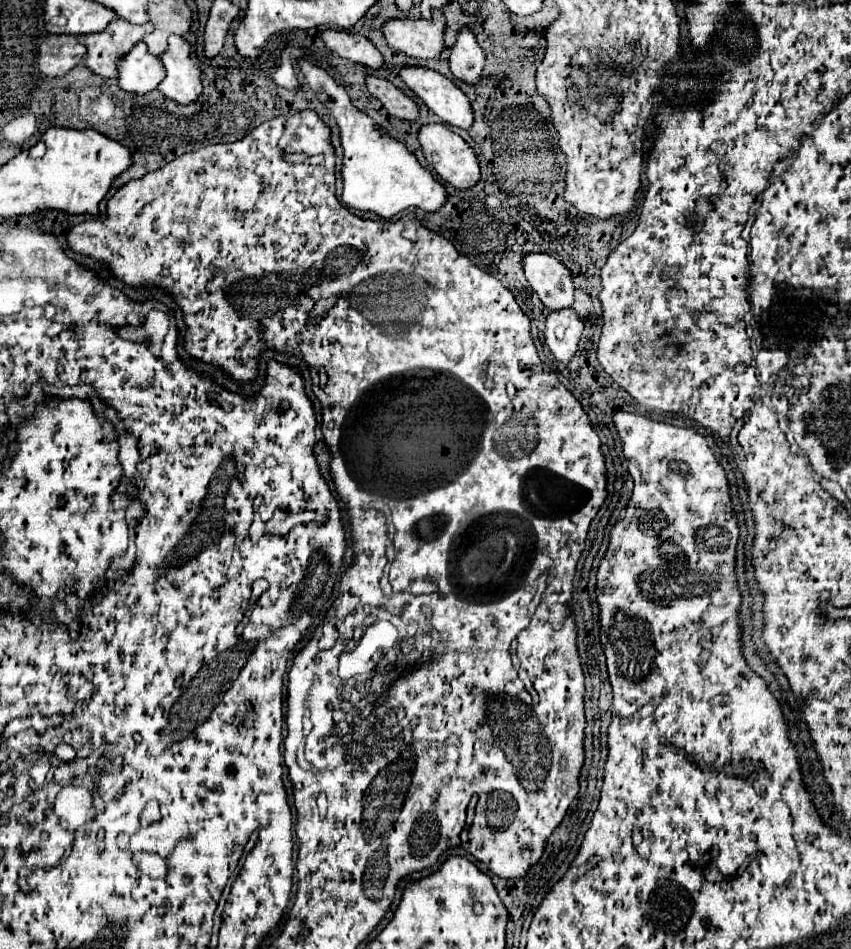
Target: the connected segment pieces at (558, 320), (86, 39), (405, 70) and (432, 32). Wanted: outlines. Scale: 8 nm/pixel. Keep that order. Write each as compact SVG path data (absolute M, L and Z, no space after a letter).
M573 308L551 310L545 320L545 344L559 362L569 362L577 352L583 324Z
M115 18L103 32L79 36L79 42L87 46L87 54L83 60L85 66L103 78L117 78L117 60L127 54L127 50L131 50L131 46L137 44L143 34L151 30L151 22L137 26Z
M401 66L399 78L443 122L465 130L471 128L473 112L469 98L451 78L423 66Z
M437 10L429 20L425 18L389 18L383 24L383 36L387 44L393 50L405 52L407 56L427 60L427 58L437 58L441 48L443 48L443 30L445 30L445 16L441 10Z

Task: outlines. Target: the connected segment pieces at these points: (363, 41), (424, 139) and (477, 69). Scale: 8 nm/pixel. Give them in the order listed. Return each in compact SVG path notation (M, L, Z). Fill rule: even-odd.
M329 28L323 32L323 42L331 52L339 54L341 58L349 62L365 64L369 68L381 68L383 64L381 52L361 34L351 34L345 30Z
M423 124L421 130L419 130L419 144L423 148L423 154L425 154L425 160L435 168L435 172L445 180L449 182L451 186L455 188L461 188L461 190L467 190L471 186L475 186L481 178L481 172L479 172L479 162L475 158L475 152L469 148L469 144L459 136L455 134L447 124Z
M463 26L457 34L455 44L451 46L451 58L449 66L455 78L459 78L465 84L479 84L483 66L485 66L485 54L477 44L475 32L469 26Z

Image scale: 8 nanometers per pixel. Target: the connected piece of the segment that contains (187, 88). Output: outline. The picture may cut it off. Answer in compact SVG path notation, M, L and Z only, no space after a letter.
M171 36L167 50L159 56L159 60L165 66L167 74L163 82L157 86L157 90L179 104L195 102L203 86L201 70L195 64L189 42L181 36Z

